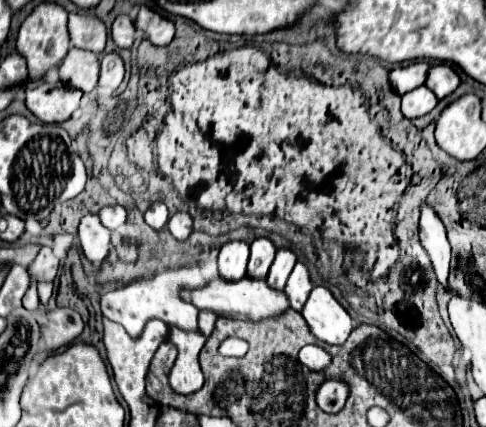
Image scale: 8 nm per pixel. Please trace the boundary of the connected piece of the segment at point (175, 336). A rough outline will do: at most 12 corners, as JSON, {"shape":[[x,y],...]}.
{"shape":[[170,326],[178,358],[170,384],[178,394],[202,386],[198,354],[206,344],[200,330]]}

